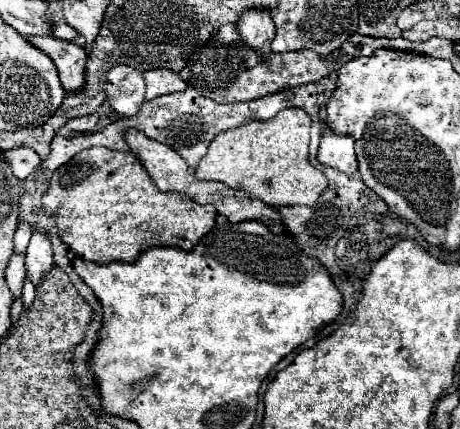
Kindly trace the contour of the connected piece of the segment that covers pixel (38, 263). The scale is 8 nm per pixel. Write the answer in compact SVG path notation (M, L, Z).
M34 230L26 250L26 272L34 286L38 286L46 278L52 264L52 244L48 240L46 230Z

